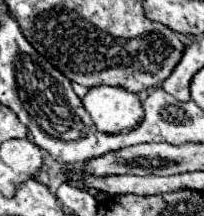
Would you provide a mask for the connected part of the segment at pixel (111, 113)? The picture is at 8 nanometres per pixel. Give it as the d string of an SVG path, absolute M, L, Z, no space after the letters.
M114 86L90 88L88 94L82 98L82 106L90 114L98 132L104 134L134 130L144 116L138 96Z

